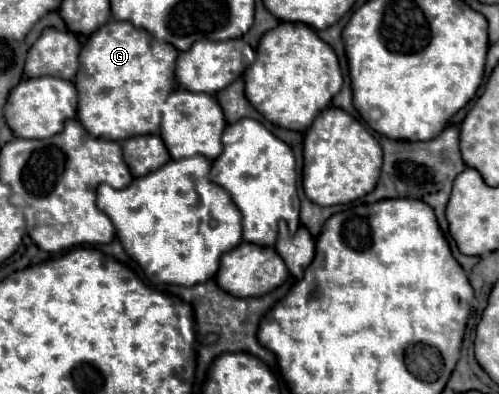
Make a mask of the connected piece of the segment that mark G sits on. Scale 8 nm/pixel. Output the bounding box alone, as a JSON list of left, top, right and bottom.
[76,21,178,141]

